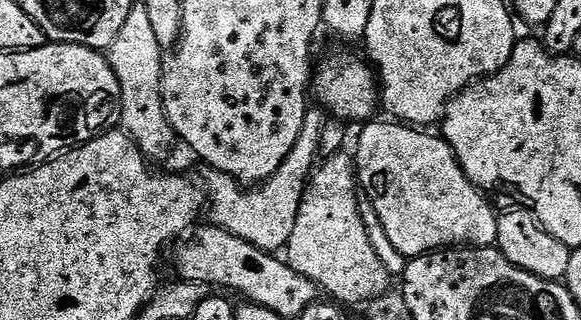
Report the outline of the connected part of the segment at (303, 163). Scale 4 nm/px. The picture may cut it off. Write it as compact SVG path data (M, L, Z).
M312 107L301 126L301 134L297 134L293 150L289 150L289 158L281 162L277 174L258 186L247 187L229 174L208 171L205 200L209 205L209 212L211 208L210 223L266 252L275 254L286 249L289 234L293 234L293 226L297 223L297 210L301 210L301 198L307 189L307 182L320 159L319 147L324 123L324 109Z

